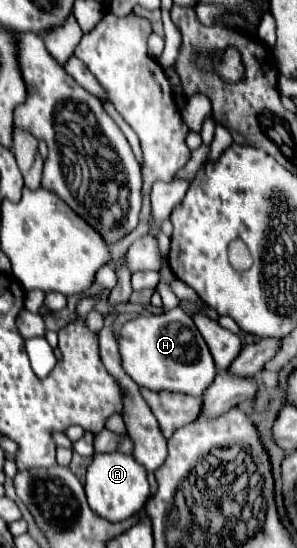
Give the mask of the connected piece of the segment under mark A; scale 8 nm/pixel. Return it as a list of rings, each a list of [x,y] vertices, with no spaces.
[[[94,454],[92,464],[88,466],[88,474],[86,474],[86,496],[88,496],[88,504],[90,508],[110,520],[110,522],[120,522],[124,518],[130,518],[134,512],[138,512],[148,494],[150,494],[150,484],[148,484],[148,474],[146,468],[136,462],[136,458],[132,454]]]

